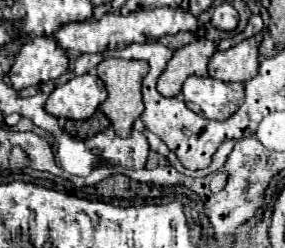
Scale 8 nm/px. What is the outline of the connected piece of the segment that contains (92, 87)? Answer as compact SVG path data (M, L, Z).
M86 73L56 87L46 101L46 111L64 119L88 119L106 97L108 91L102 79Z

